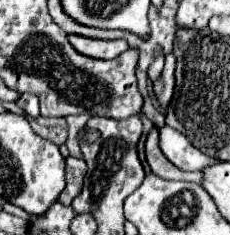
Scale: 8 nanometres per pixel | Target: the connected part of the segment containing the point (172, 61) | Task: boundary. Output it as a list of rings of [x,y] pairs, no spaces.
[[[170,53],[170,55],[166,55],[166,65],[164,65],[164,71],[162,71],[162,79],[152,83],[156,99],[158,99],[162,109],[166,109],[166,105],[170,103],[172,93],[174,93],[174,69],[176,69],[176,57]]]

